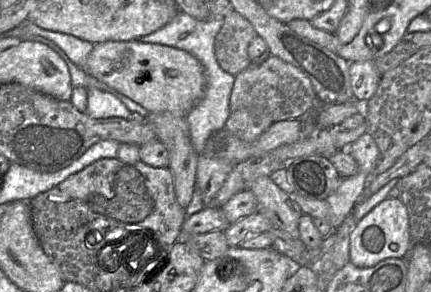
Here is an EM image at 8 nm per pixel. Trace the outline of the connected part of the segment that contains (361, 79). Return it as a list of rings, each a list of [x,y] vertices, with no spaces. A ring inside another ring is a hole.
[[[373,60],[350,62],[349,74],[354,100],[366,104],[376,93],[382,75]]]

